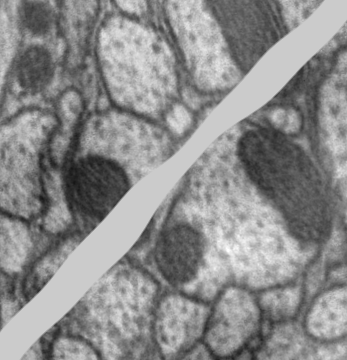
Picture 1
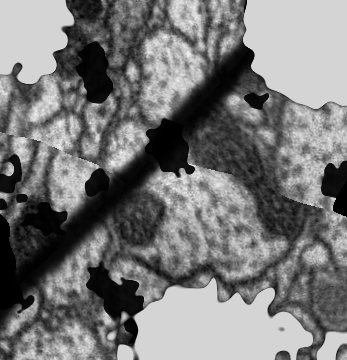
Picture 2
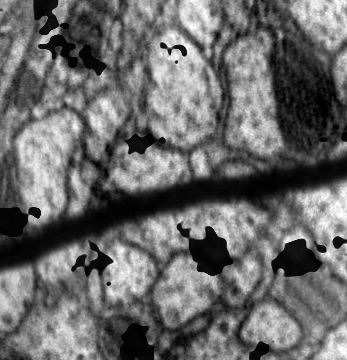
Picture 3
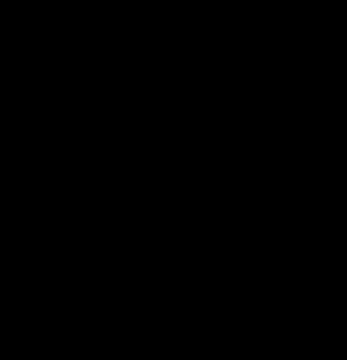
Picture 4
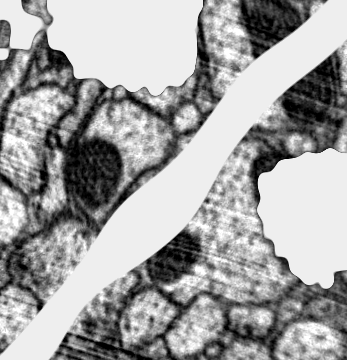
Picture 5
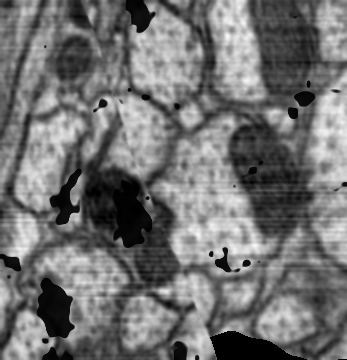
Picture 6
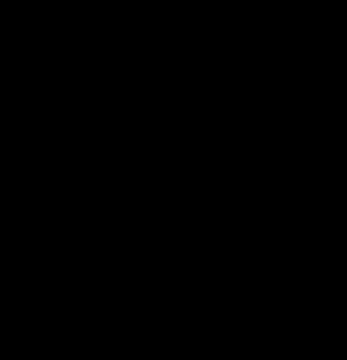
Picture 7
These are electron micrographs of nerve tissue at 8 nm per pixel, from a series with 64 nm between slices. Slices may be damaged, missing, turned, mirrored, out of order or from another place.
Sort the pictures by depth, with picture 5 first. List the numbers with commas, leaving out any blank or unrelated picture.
5, 1, 6, 2, 3

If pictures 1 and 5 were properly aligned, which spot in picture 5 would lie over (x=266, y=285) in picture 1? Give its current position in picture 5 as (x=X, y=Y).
(x=240, y=299)

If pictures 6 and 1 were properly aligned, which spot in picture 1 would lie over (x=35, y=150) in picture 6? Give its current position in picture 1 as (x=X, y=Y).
(x=5, y=154)

